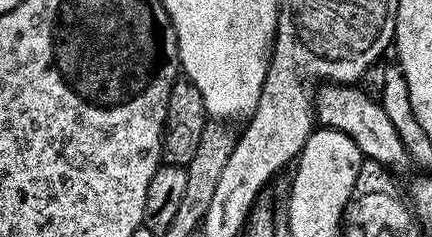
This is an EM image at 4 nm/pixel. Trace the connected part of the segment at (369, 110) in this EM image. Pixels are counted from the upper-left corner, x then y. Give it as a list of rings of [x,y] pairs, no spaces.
[[[328,83],[315,92],[314,119],[321,128],[338,133],[346,133],[358,145],[365,160],[380,164],[387,169],[409,166],[410,160],[402,145],[402,137],[398,137],[398,129],[394,129],[390,117],[386,117],[386,109],[382,109],[379,101],[371,99],[359,85]]]

